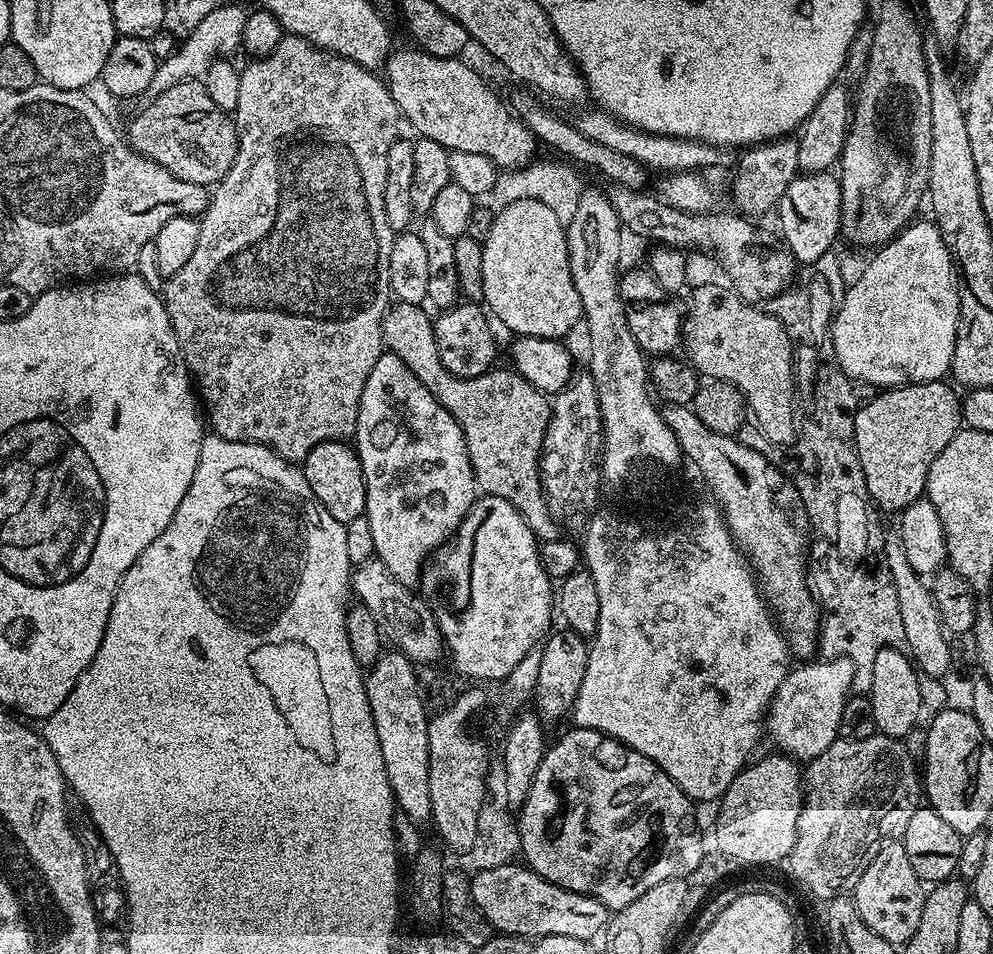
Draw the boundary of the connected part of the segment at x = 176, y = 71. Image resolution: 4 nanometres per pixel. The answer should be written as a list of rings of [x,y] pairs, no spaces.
[[[225,2],[218,10],[212,10],[202,18],[202,22],[191,25],[185,40],[181,39],[178,50],[169,54],[166,59],[157,63],[154,70],[154,79],[150,81],[148,92],[152,96],[170,90],[170,86],[178,86],[187,80],[200,80],[210,70],[215,60],[231,57],[235,48],[239,49],[244,42],[244,27],[248,18],[249,9],[240,4]]]

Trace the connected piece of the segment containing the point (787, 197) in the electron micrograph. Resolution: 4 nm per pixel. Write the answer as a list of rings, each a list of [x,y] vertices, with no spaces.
[[[831,171],[797,174],[790,186],[786,186],[786,194],[782,194],[778,205],[780,232],[788,251],[801,265],[812,266],[824,254],[833,251],[832,243],[841,235],[841,206],[840,182]]]

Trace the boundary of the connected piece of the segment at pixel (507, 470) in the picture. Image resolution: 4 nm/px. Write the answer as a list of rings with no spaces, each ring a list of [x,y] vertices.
[[[393,303],[384,316],[385,349],[402,358],[402,362],[414,370],[414,378],[418,378],[458,422],[466,438],[477,489],[489,496],[506,498],[518,511],[528,512],[528,496],[520,496],[520,492],[512,496],[508,488],[512,488],[512,476],[516,476],[516,480],[528,480],[528,476],[532,476],[532,444],[544,440],[548,429],[552,413],[549,397],[507,367],[493,367],[478,378],[452,376],[438,358],[438,342],[432,329],[434,320],[424,310],[419,304]]]

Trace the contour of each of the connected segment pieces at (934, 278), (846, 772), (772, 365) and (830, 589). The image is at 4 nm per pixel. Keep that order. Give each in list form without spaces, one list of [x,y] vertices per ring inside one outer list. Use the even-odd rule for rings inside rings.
[[[931,219],[919,220],[889,240],[868,265],[863,265],[856,279],[847,285],[848,293],[844,301],[839,301],[831,322],[830,339],[836,367],[851,380],[870,384],[876,390],[944,380],[952,370],[956,331],[960,325],[958,269],[940,228]]]
[[[877,734],[861,740],[838,738],[810,761],[803,778],[804,805],[800,807],[798,834],[786,867],[806,891],[827,902],[855,889],[858,878],[885,843],[903,837],[914,810],[922,804],[922,776],[903,739]]]
[[[700,284],[691,289],[692,301],[682,320],[687,359],[701,377],[730,382],[744,395],[751,419],[756,419],[770,443],[791,446],[798,433],[796,384],[792,381],[793,337],[778,318],[721,284]]]
[[[828,556],[826,576],[830,583],[818,598],[822,605],[818,648],[825,657],[844,656],[854,666],[852,692],[867,694],[872,685],[874,658],[878,650],[901,639],[902,618],[899,616],[898,597],[894,578],[868,578],[874,574],[874,560],[864,568],[854,568],[840,562],[840,556]],[[868,578],[868,580],[866,580]]]

